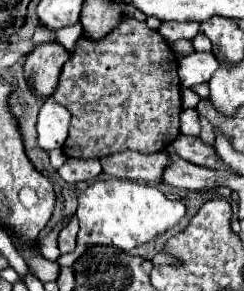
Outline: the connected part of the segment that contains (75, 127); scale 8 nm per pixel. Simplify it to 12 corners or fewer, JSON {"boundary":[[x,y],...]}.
{"boundary":[[125,18],[81,36],[53,100],[69,158],[179,136],[177,58]]}

